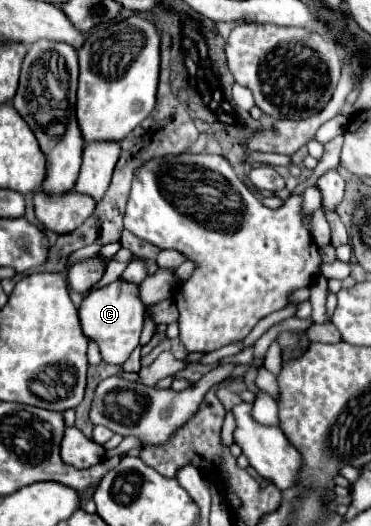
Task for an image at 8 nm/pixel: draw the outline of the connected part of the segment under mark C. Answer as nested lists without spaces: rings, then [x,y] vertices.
[[[115,279],[113,283],[87,293],[87,297],[79,307],[79,319],[81,319],[83,333],[89,339],[97,341],[103,361],[121,365],[129,359],[131,351],[139,345],[145,311],[147,311],[147,305],[139,297],[139,283]]]

